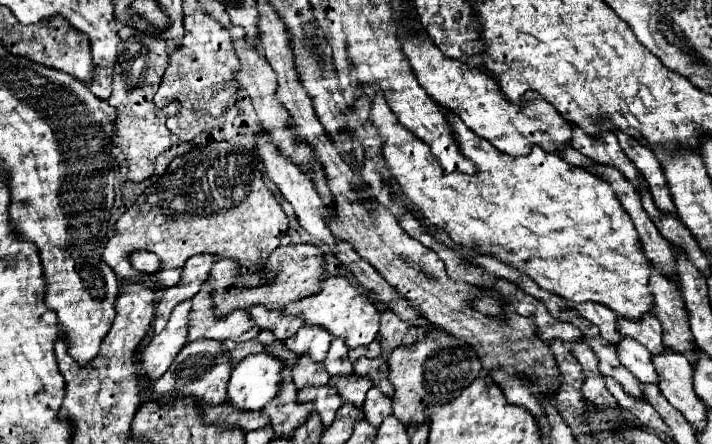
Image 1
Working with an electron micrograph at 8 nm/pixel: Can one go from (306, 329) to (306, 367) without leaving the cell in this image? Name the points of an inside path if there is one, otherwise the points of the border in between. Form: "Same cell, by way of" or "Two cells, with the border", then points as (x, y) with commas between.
Two cells, with the border (300, 355), (308, 354), (313, 360), (315, 360), (315, 362), (324, 363)

